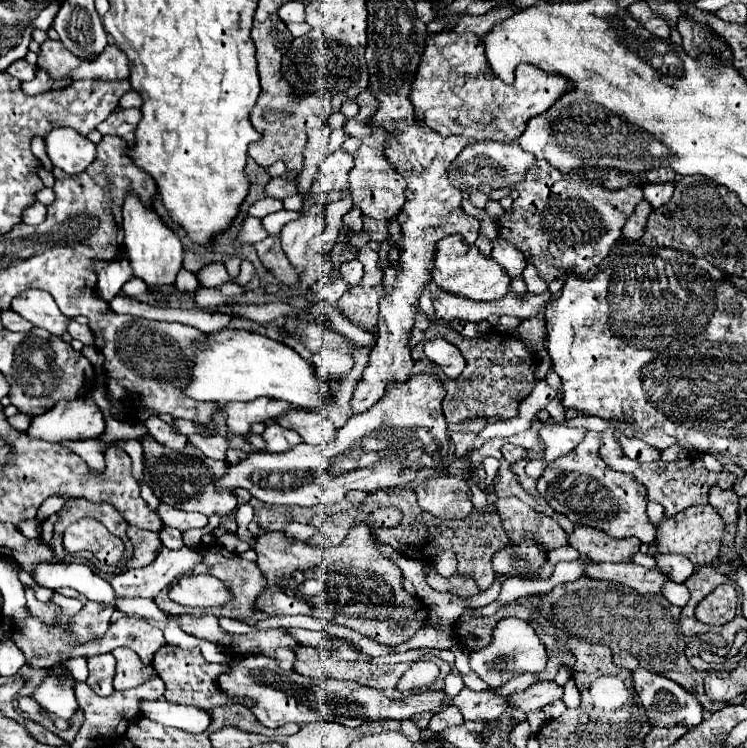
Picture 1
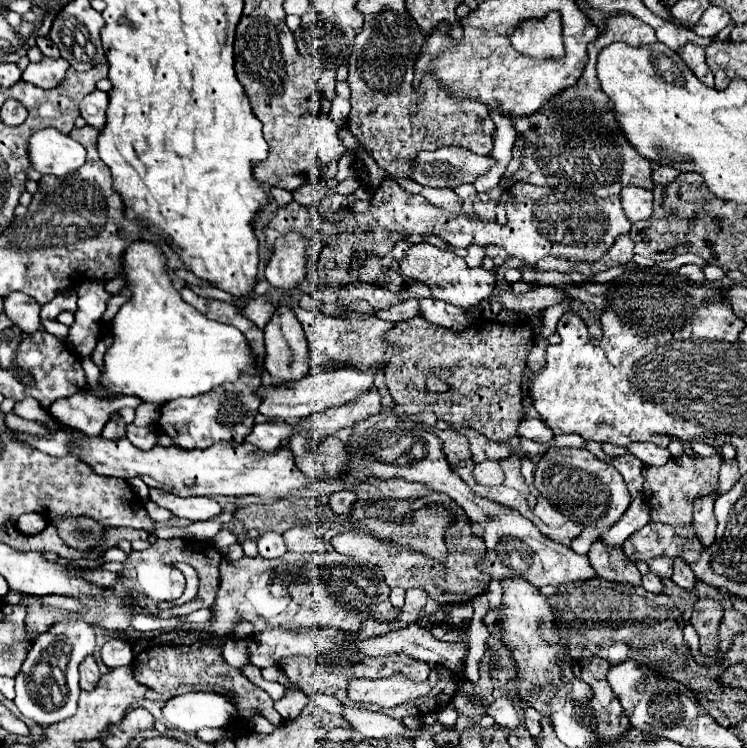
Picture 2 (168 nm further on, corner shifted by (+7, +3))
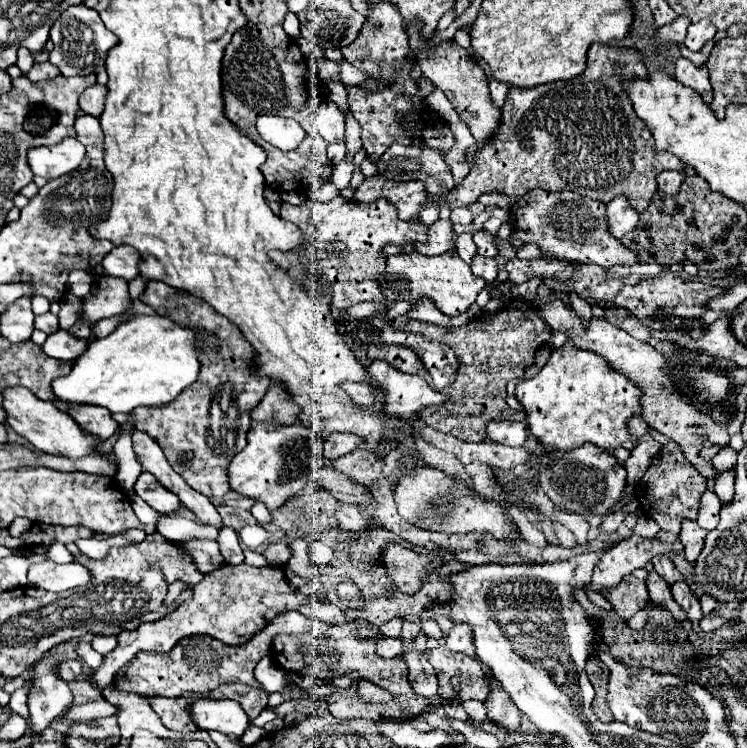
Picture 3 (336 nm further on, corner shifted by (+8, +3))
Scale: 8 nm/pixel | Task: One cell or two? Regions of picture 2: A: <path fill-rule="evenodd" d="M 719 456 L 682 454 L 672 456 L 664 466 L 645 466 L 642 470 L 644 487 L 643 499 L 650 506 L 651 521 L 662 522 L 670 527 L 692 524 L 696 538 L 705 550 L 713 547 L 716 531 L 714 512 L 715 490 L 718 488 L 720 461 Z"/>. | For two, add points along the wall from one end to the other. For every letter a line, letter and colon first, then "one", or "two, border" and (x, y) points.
A: two, border (714, 495), (700, 496), (692, 504), (691, 523)

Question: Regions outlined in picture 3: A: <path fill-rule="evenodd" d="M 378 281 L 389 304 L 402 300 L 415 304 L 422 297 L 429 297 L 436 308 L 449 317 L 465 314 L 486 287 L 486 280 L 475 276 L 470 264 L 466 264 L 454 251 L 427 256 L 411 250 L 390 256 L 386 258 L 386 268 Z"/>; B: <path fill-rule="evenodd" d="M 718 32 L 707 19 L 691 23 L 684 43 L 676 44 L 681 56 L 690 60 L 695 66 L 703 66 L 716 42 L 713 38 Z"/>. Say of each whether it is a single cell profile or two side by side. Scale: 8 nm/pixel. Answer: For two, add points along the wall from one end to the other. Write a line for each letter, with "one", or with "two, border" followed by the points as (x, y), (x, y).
A: one
B: two, border (712, 41), (707, 41), (695, 51), (687, 47), (684, 42)

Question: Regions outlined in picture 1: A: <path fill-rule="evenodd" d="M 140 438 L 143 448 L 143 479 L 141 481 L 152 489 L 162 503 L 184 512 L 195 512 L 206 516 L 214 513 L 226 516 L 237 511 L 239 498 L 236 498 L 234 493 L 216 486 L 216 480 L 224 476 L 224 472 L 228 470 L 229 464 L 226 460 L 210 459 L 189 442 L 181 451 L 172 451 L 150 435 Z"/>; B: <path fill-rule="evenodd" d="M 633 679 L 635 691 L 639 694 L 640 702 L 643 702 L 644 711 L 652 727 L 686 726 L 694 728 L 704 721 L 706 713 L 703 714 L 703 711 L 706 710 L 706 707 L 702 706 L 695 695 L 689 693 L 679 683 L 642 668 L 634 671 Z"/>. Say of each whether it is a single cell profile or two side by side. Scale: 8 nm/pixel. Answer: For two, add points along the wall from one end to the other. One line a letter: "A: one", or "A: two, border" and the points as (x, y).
A: one
B: one

